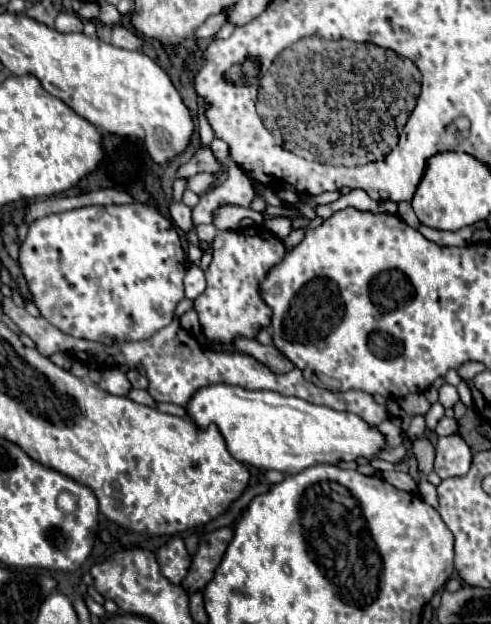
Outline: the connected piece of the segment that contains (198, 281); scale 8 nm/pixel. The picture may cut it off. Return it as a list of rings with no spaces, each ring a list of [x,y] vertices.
[[[191,266],[185,276],[185,298],[195,300],[205,290],[205,274],[199,266]]]

